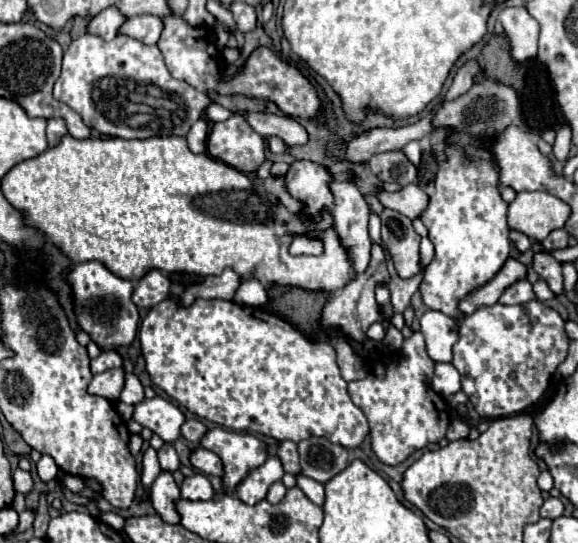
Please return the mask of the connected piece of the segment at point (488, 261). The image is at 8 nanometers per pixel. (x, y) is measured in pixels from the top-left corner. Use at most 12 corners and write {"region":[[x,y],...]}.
{"region":[[485,80],[435,114],[447,160],[423,224],[419,292],[453,320],[509,258],[485,138],[519,114]]}

